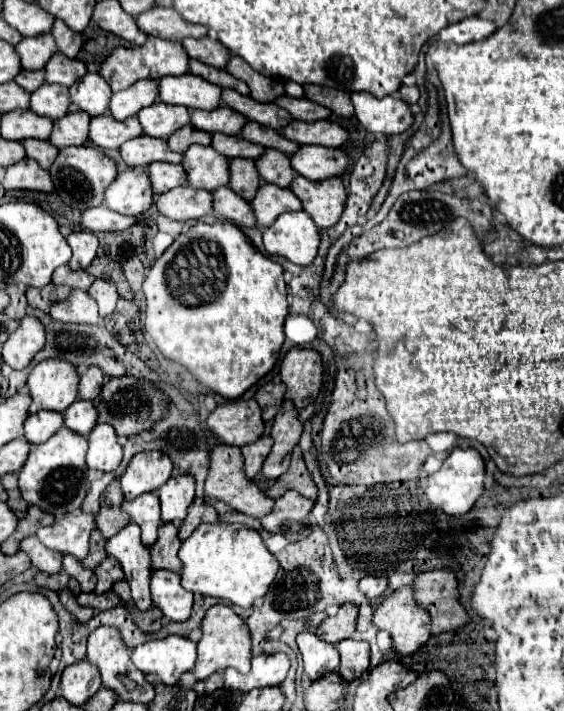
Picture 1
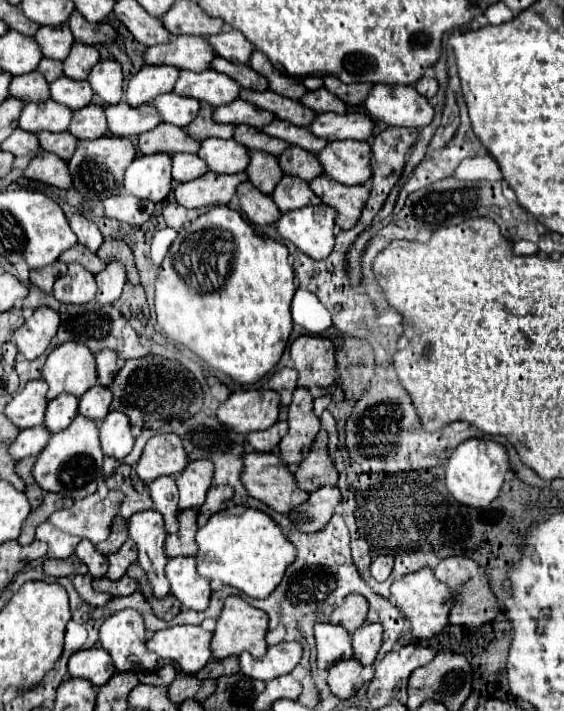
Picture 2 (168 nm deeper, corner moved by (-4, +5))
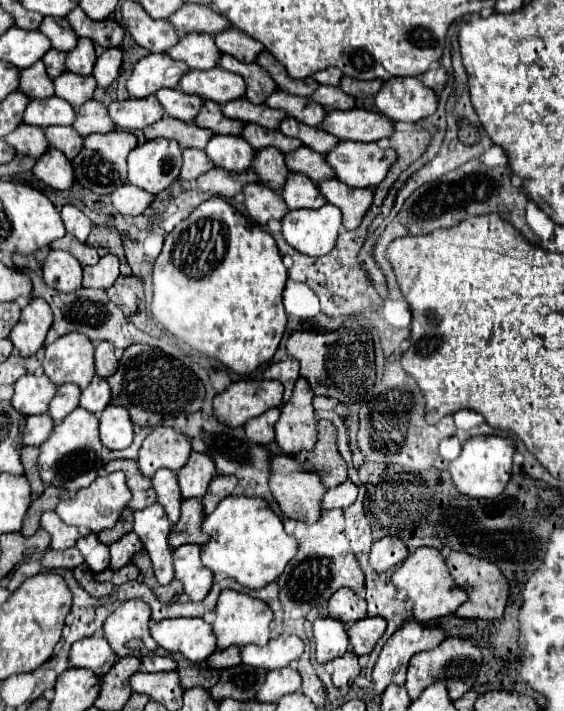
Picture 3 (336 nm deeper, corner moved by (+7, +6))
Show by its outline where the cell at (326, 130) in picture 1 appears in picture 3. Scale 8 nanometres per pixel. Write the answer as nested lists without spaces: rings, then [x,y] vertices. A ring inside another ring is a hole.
[[[354,108],[354,110],[332,110],[320,124],[326,132],[334,134],[340,140],[358,140],[358,142],[378,142],[390,138],[394,132],[394,120],[380,116],[378,112]]]

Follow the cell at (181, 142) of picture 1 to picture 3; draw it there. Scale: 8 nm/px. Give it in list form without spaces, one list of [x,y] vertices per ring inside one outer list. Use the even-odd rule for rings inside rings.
[[[206,102],[194,122],[202,128],[210,128],[216,134],[236,134],[236,136],[242,132],[242,128],[246,124],[242,120],[226,118],[222,114],[222,106],[216,104],[216,102]]]

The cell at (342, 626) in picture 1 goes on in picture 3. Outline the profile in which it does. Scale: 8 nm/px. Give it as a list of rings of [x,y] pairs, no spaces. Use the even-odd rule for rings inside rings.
[[[340,588],[328,600],[328,614],[344,624],[366,618],[366,600],[348,588]]]

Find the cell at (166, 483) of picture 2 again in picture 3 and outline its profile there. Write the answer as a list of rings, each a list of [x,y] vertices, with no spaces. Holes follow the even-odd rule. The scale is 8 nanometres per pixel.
[[[160,468],[156,472],[156,476],[152,478],[152,484],[156,488],[158,502],[166,508],[166,514],[168,514],[170,522],[176,524],[176,520],[180,518],[180,504],[182,504],[180,486],[176,484],[176,472]]]

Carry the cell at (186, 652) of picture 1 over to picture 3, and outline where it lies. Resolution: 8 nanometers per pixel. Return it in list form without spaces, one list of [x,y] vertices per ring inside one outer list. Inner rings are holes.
[[[168,618],[152,622],[150,632],[160,648],[180,652],[190,662],[204,662],[216,650],[212,624],[202,618]]]

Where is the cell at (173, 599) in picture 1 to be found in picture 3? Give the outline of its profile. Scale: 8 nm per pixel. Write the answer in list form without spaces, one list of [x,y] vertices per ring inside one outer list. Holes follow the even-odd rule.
[[[186,544],[174,550],[176,578],[182,582],[190,600],[204,600],[212,588],[212,570],[204,568],[200,560],[202,544]]]

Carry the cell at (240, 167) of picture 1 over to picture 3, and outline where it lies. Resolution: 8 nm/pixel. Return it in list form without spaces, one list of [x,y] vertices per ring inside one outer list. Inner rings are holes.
[[[276,148],[258,150],[256,158],[252,162],[252,170],[260,176],[262,184],[268,184],[276,192],[280,186],[284,186],[284,180],[290,174],[288,166],[284,164],[284,154]]]

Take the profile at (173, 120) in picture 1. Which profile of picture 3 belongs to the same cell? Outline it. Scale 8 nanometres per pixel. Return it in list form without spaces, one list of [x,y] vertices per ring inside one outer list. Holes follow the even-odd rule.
[[[178,88],[158,90],[156,98],[160,100],[160,104],[168,116],[184,120],[184,122],[192,122],[204,104],[204,100],[200,100],[200,96],[184,94]]]

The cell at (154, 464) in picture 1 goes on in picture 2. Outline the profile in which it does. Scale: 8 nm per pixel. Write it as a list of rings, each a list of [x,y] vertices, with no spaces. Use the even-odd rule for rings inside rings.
[[[173,433],[155,435],[147,441],[143,455],[135,467],[139,479],[149,485],[161,475],[177,475],[187,465],[187,453],[181,439]]]

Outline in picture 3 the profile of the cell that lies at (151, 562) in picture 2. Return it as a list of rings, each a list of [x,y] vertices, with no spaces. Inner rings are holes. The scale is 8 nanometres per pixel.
[[[158,502],[144,510],[134,512],[134,532],[144,542],[144,548],[152,558],[154,574],[160,584],[170,584],[174,578],[174,568],[172,568],[174,548],[168,544],[170,528],[172,524],[164,512],[164,506]]]

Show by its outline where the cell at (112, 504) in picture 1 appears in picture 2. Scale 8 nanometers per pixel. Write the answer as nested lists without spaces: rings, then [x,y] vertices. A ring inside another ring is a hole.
[[[119,465],[111,477],[105,479],[109,489],[123,491],[125,499],[121,503],[119,515],[123,519],[129,519],[137,511],[151,509],[151,497],[147,493],[147,485],[137,477],[135,469],[131,465]]]

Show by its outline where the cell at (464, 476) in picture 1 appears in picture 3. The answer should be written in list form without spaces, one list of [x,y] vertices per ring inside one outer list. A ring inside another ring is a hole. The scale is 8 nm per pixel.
[[[474,436],[470,440],[466,440],[466,444],[462,446],[462,454],[450,462],[450,476],[452,482],[456,484],[456,488],[468,496],[474,498],[494,498],[498,496],[512,474],[512,464],[514,464],[514,452],[516,446],[510,438],[502,438],[502,436]]]

